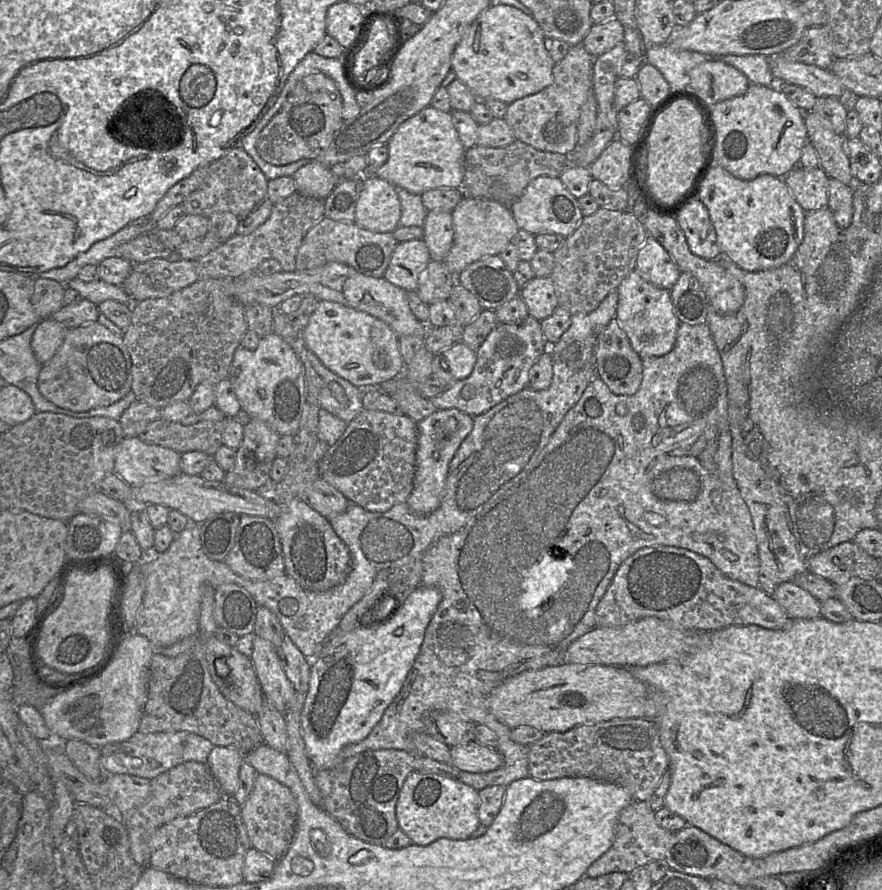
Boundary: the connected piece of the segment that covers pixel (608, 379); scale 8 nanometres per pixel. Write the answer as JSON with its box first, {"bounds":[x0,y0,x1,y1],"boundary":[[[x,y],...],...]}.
{"bounds":[594,319,643,395],"boundary":[[[616,319],[611,320],[597,333],[594,354],[596,375],[612,393],[633,395],[638,391],[643,377],[642,359],[631,347],[625,332],[620,328]]]}

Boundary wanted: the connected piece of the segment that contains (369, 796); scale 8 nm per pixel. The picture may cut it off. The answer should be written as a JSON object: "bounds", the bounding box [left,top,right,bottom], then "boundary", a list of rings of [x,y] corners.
{"bounds":[315,749,416,846],"boundary":[[[397,749],[367,750],[334,768],[317,771],[315,783],[323,798],[322,808],[352,836],[384,846],[399,829],[396,804],[406,778],[415,772],[416,755]]]}

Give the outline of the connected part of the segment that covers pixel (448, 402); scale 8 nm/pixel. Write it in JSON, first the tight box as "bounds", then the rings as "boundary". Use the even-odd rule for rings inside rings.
{"bounds":[430,315,548,417],"boundary":[[[528,315],[520,323],[499,323],[476,351],[476,362],[471,374],[447,386],[446,390],[430,399],[437,409],[458,409],[472,417],[529,386],[529,371],[542,353],[548,350],[540,321]]]}

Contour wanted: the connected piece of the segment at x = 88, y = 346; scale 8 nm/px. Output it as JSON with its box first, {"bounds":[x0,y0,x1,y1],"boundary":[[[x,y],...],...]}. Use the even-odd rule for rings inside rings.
{"bounds":[37,321,132,412],"boundary":[[[95,321],[66,331],[59,349],[49,362],[42,365],[37,386],[40,393],[57,407],[83,412],[109,406],[122,399],[131,391],[132,380],[132,361],[122,336]]]}

